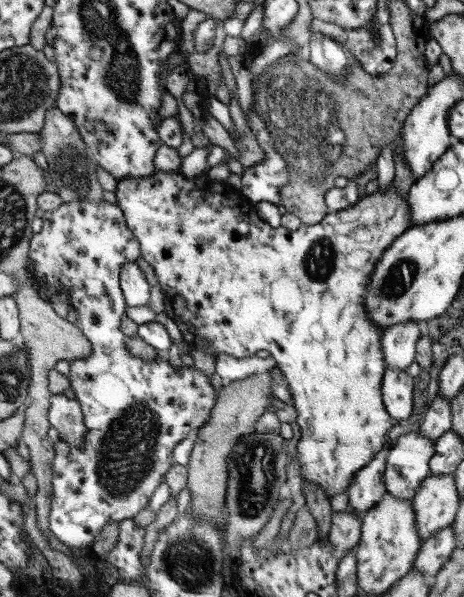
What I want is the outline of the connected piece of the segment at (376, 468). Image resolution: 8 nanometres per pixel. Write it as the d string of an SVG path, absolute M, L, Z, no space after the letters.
M387 438L384 447L374 455L369 463L358 469L346 489L348 508L353 514L363 516L367 509L374 506L386 492L382 482L387 453L392 444Z

